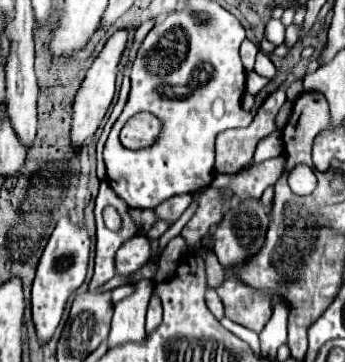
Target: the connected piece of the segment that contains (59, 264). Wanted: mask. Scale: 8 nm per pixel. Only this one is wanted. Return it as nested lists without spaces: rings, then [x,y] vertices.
[[[63,216],[45,250],[43,256],[39,260],[37,266],[37,276],[33,282],[33,294],[31,294],[31,310],[33,310],[33,322],[37,328],[37,336],[41,340],[49,340],[61,320],[61,314],[65,310],[67,298],[83,284],[85,280],[85,272],[87,272],[87,260],[89,260],[89,232],[85,226],[79,226],[75,222],[69,220],[69,216]]]

